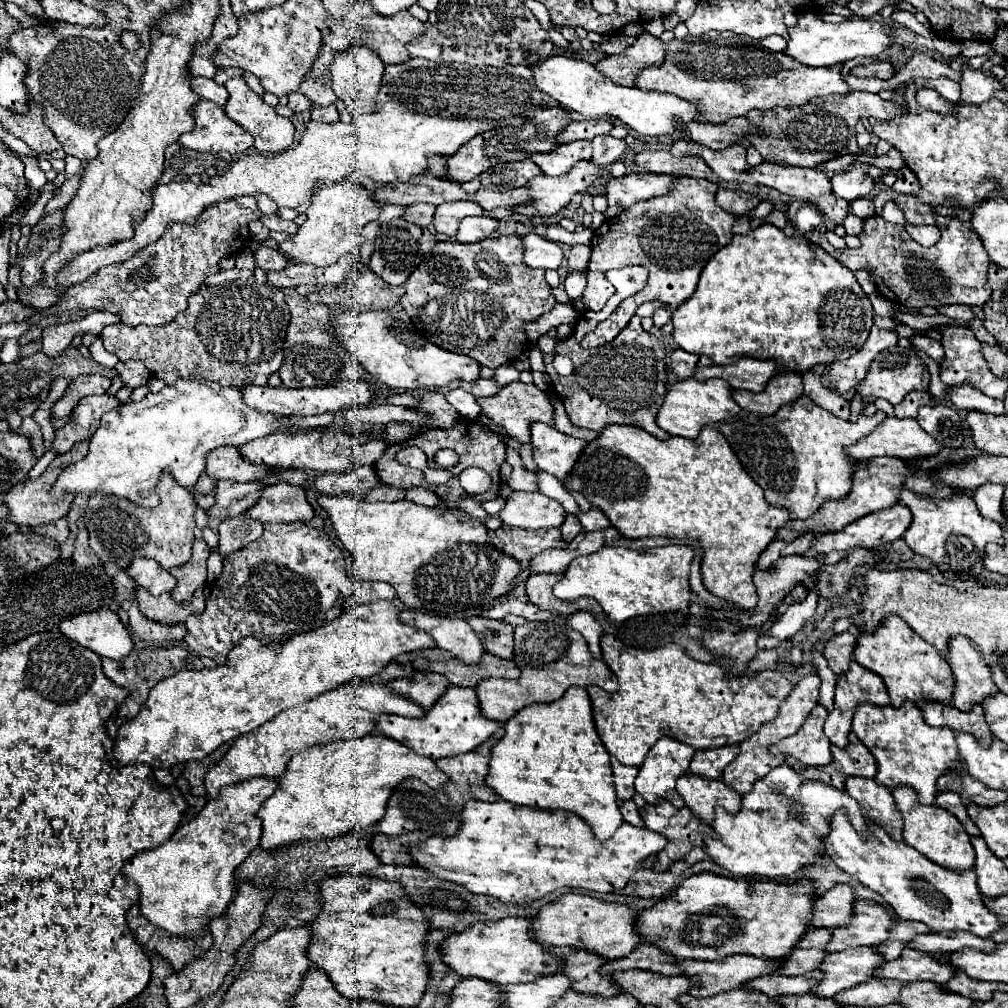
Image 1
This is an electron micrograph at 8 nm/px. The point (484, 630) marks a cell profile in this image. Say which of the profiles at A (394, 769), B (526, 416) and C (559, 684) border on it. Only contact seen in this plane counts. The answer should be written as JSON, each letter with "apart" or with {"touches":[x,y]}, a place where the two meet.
{"A":"apart","B":"apart","C":{"touches":[513,643]}}

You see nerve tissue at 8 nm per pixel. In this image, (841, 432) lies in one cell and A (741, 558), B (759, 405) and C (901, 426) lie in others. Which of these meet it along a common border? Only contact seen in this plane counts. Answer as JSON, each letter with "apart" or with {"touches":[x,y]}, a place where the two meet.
{"A":{"touches":[750,475]},"B":{"touches":[783,406]},"C":{"touches":[860,439]}}

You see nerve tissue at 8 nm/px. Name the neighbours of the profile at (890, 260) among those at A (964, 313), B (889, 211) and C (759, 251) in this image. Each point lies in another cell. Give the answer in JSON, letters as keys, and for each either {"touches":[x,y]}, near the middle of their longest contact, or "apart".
{"A":{"touches":[955,303]},"B":{"touches":[886,221]},"C":{"touches":[844,265]}}

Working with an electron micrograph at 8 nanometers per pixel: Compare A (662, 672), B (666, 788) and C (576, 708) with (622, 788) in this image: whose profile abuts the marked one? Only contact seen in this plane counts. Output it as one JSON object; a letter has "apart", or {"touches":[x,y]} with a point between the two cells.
{"A":{"touches":[624,764]},"B":{"touches":[634,780]},"C":{"touches":[613,779]}}

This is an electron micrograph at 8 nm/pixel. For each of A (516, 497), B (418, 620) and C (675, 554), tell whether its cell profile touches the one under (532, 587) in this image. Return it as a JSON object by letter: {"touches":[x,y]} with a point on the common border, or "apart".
{"A":"apart","B":"apart","C":{"touches":[568,599]}}

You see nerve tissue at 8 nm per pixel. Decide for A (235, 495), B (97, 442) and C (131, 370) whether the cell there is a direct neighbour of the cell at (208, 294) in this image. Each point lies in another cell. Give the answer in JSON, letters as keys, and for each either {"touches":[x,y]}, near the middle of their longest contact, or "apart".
{"A":"apart","B":{"touches":[204,378]},"C":{"touches":[138,360]}}

